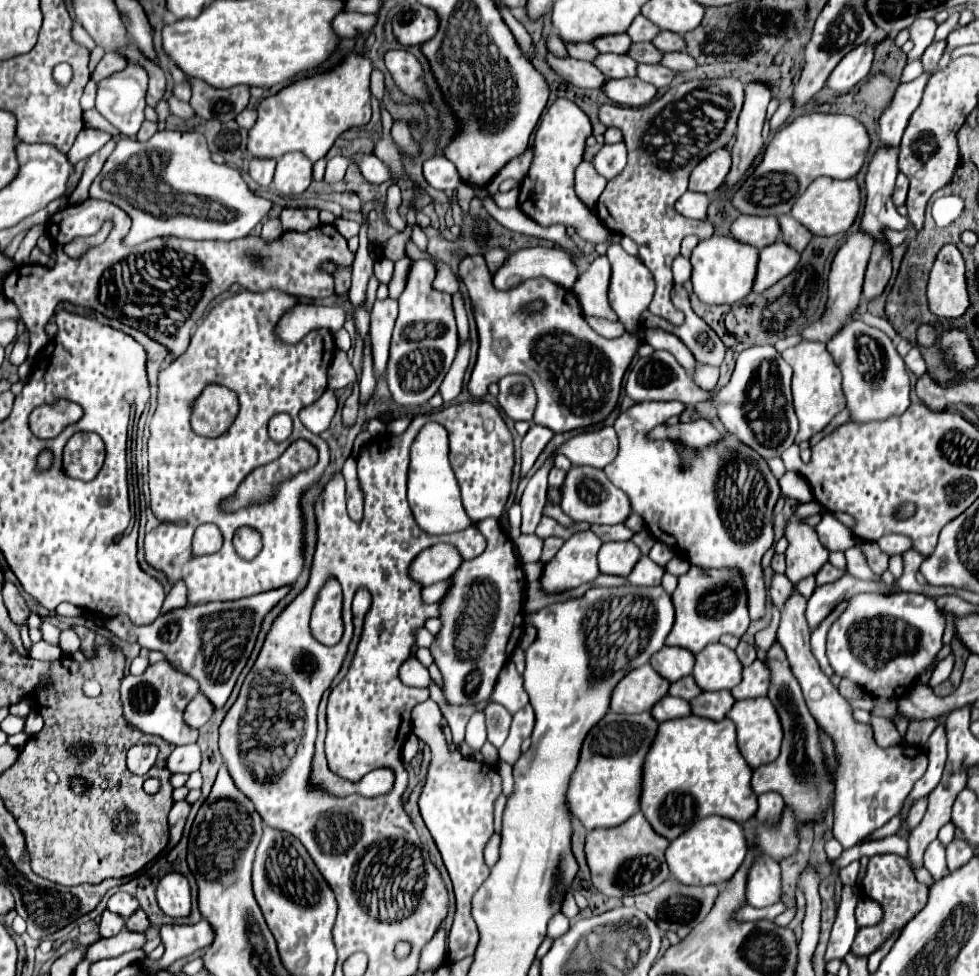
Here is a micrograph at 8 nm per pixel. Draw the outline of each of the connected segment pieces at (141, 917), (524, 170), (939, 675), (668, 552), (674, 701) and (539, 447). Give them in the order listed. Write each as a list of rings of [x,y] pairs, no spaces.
[[[136,910],[128,920],[126,920],[126,928],[132,932],[146,932],[150,928],[150,922],[144,914],[144,910]]]
[[[526,150],[522,156],[514,158],[512,162],[508,162],[496,176],[494,180],[488,184],[488,190],[490,192],[496,192],[498,190],[498,184],[506,178],[514,178],[518,182],[522,182],[522,178],[528,174],[528,168],[530,168],[530,162],[532,162],[532,150]]]
[[[946,656],[938,666],[936,666],[936,670],[934,670],[934,674],[932,674],[932,678],[930,678],[930,686],[934,688],[934,686],[938,686],[940,682],[944,682],[948,676],[950,676],[950,672],[952,672],[952,656]]]
[[[656,542],[656,544],[652,546],[652,550],[650,550],[648,556],[650,556],[656,564],[666,566],[666,564],[676,556],[676,552],[674,552],[674,548],[670,548],[670,546],[662,544],[662,542]]]
[[[666,696],[662,700],[658,700],[658,704],[654,704],[654,708],[650,710],[650,714],[654,714],[656,722],[666,722],[666,720],[674,720],[674,718],[682,718],[682,716],[690,716],[690,704],[682,698],[674,698],[674,696]]]
[[[532,424],[532,428],[528,430],[528,434],[522,440],[522,476],[534,466],[534,462],[538,460],[538,456],[546,448],[546,444],[552,440],[552,436],[554,436],[552,430]]]

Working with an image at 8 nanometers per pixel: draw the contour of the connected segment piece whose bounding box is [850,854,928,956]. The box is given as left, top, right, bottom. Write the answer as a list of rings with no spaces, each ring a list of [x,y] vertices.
[[[880,854],[880,856],[870,858],[870,862],[866,866],[866,874],[862,878],[862,892],[870,900],[874,900],[882,906],[884,916],[876,926],[866,926],[866,928],[858,930],[856,940],[852,944],[852,950],[850,950],[854,956],[870,956],[878,948],[882,948],[882,944],[896,930],[902,930],[928,902],[928,886],[920,884],[914,878],[914,872],[910,870],[908,862],[898,854]]]

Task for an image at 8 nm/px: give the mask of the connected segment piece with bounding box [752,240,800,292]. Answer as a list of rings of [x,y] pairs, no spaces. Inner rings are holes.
[[[774,242],[770,246],[764,246],[758,254],[758,266],[756,266],[756,278],[752,292],[764,292],[778,280],[782,280],[786,274],[790,274],[800,260],[800,254],[786,246],[786,242]]]

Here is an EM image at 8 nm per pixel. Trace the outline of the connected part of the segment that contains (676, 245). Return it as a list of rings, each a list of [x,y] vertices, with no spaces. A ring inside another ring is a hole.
[[[696,78],[668,88],[660,98],[654,98],[642,108],[600,108],[600,120],[608,126],[620,128],[624,134],[628,164],[602,192],[598,200],[598,218],[604,222],[606,206],[614,222],[610,224],[612,230],[638,244],[638,258],[652,272],[656,282],[656,292],[648,310],[676,326],[684,322],[684,314],[670,302],[670,290],[674,286],[670,270],[672,260],[680,254],[680,242],[688,234],[696,234],[704,240],[714,234],[714,228],[712,224],[700,224],[684,218],[674,210],[674,202],[688,190],[690,170],[710,152],[724,148],[734,136],[742,102],[744,84],[738,78]]]

